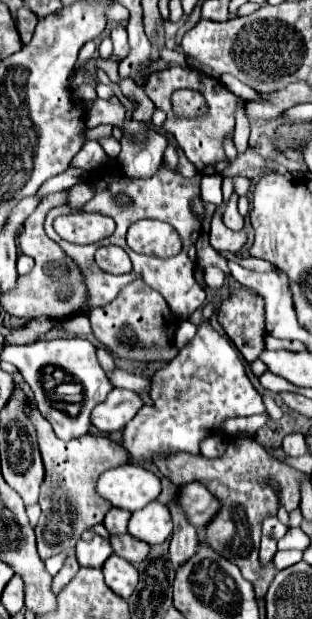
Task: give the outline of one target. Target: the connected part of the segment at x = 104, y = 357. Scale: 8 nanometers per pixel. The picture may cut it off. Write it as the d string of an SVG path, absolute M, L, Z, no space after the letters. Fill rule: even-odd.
M99 347L99 349L97 349L97 357L99 357L99 363L101 363L101 367L103 367L105 373L115 371L115 363L113 363L113 357L111 357L109 351L105 351L103 347Z

